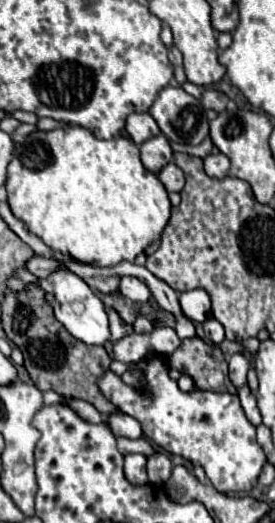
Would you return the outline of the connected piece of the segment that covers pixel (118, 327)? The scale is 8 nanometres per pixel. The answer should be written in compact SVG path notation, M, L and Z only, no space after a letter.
M110 308L110 332L112 332L112 342L116 342L116 340L120 340L122 336L126 336L126 334L132 334L132 324L122 324L120 322L120 316L118 316L118 312L114 310L114 308Z

